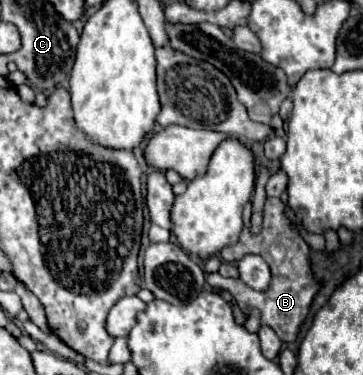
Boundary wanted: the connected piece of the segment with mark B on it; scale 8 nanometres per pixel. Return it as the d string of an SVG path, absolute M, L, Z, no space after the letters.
M268 198L266 206L264 206L264 224L260 234L250 234L250 214L252 214L252 202L248 202L244 206L244 228L240 232L240 238L234 246L222 250L222 252L238 252L238 254L260 254L270 270L272 270L272 282L270 288L266 292L256 292L250 286L246 286L244 282L240 282L238 278L224 278L224 276L216 276L214 274L206 274L206 280L212 288L220 288L220 290L228 290L238 306L248 314L248 306L256 306L262 312L262 324L270 326L272 330L276 330L276 334L284 340L284 342L294 342L300 330L300 324L306 320L308 310L310 310L310 302L314 298L314 294L320 290L320 284L314 280L312 272L310 272L310 260L308 260L308 244L302 240L302 236L298 234L296 226L286 218L284 214L284 204L280 202L280 198Z

